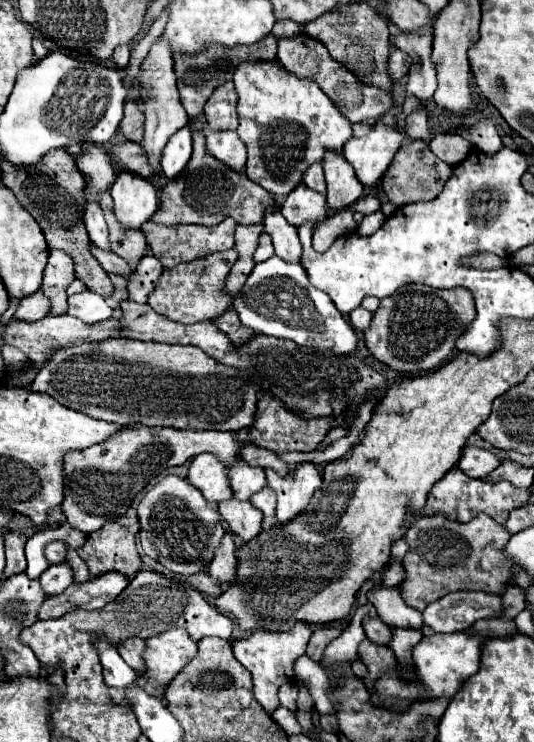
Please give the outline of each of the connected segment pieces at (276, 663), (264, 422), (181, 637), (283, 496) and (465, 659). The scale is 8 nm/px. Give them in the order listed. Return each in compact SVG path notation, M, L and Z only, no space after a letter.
M297 622L289 632L267 632L267 630L257 630L251 632L247 638L239 640L237 644L233 644L233 652L235 658L241 662L243 668L247 668L253 676L253 684L255 684L255 698L257 702L271 714L277 706L277 690L279 686L293 682L293 662L305 654L307 642L311 638L311 628L305 622Z
M265 394L257 402L257 414L253 426L249 428L249 434L253 434L253 444L273 452L293 452L293 450L311 452L317 448L319 442L323 442L327 430L333 428L335 422L337 418L333 418L333 422L329 422L329 418L317 418L317 422L305 422L303 418L297 418L297 414L293 414L291 410L285 410L285 406L277 402L277 398Z
M181 628L153 636L145 644L145 666L149 666L149 678L157 678L157 682L165 684L169 684L197 654L197 642Z
M311 462L295 464L291 468L291 474L279 476L275 470L265 470L267 484L277 494L277 524L283 526L291 522L295 516L305 512L309 506L309 500L313 498L313 492L321 486L321 476L317 468Z
M471 628L469 632L423 636L421 642L413 648L413 664L417 676L421 678L421 690L429 690L433 698L451 698L463 686L463 682L479 670L481 644L481 636L477 636Z

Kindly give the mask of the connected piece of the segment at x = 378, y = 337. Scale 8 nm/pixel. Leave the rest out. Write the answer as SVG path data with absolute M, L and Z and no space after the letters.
M423 284L401 286L397 294L381 300L377 314L365 334L369 352L391 370L411 376L421 376L443 366L455 350L455 342L475 320L475 302L467 288L437 290Z

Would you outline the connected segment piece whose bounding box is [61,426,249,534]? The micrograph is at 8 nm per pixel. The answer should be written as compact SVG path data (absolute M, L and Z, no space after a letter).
M129 426L129 428L121 430L121 434L117 434L117 436L113 436L113 438L107 438L105 442L101 442L101 444L97 444L97 446L89 446L89 448L85 448L85 450L75 450L75 452L69 452L69 454L65 456L65 500L63 500L63 504L61 504L61 510L63 510L63 514L67 516L67 522L69 522L73 528L77 528L79 532L83 532L83 534L97 532L97 530L103 526L103 522L121 518L121 516L127 512L127 508L131 506L133 498L139 494L139 490L143 490L143 488L151 482L151 478L153 478L155 474L163 472L167 466L179 466L179 464L185 464L189 458L195 458L195 456L197 456L197 454L201 454L201 452L209 452L209 454L217 456L217 460L219 460L219 462L223 462L223 464L233 464L233 462L235 462L235 458L239 458L239 450L241 450L241 446L245 446L245 442L249 442L249 440L243 440L243 436L241 436L241 434L237 434L237 432L217 432L217 430L177 430L177 428L147 428L147 426Z

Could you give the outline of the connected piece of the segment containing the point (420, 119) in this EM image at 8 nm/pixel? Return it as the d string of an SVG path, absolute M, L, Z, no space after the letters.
M423 110L413 112L407 116L405 124L405 134L411 140L427 140L429 138L429 124L427 124L427 114Z

